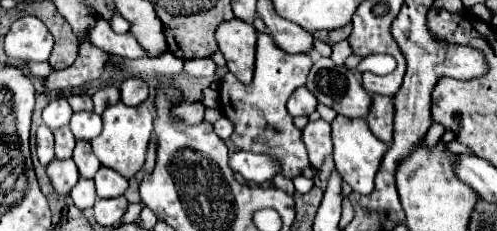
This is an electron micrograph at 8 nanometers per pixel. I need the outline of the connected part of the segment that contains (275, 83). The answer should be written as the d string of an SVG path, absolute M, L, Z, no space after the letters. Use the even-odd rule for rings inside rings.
M267 31L259 33L255 53L257 53L255 55L257 69L253 81L249 85L243 85L232 73L227 72L219 83L219 105L221 111L235 123L235 133L231 141L243 151L253 151L253 153L261 151L275 155L277 159L283 161L283 175L293 179L301 175L303 169L309 167L311 163L301 139L301 129L293 125L293 117L289 115L285 103L297 87L305 85L313 61L311 55L305 53L295 53L295 55L285 53L275 45L275 41ZM273 129L279 129L279 133L275 133Z

